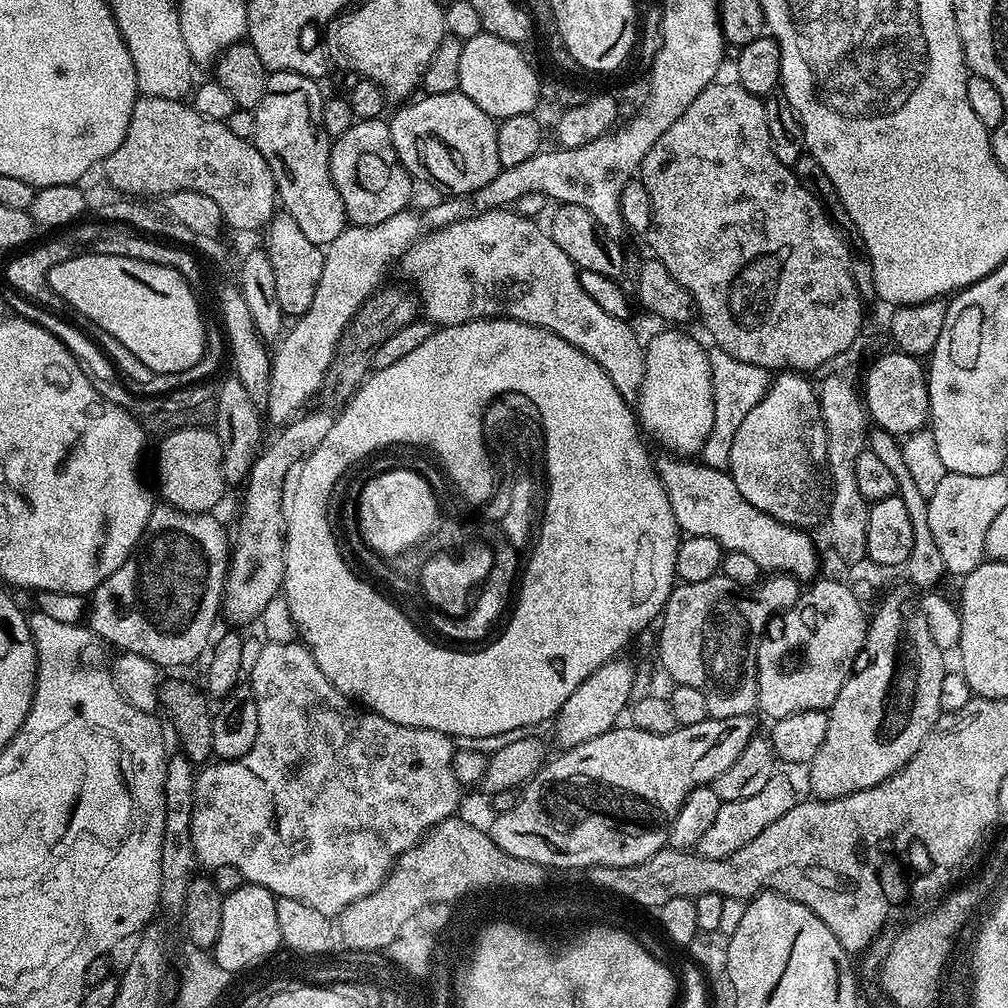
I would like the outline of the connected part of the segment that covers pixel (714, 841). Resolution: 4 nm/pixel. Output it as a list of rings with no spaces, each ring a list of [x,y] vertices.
[[[777,774],[770,778],[770,782],[766,782],[766,786],[762,786],[762,790],[758,790],[758,794],[745,800],[721,803],[710,830],[702,834],[698,845],[699,855],[706,858],[726,858],[734,854],[734,850],[742,850],[746,842],[754,842],[754,838],[758,838],[758,834],[766,830],[766,826],[778,822],[778,818],[782,818],[782,814],[786,814],[786,810],[793,808],[797,802],[795,786],[783,774]]]

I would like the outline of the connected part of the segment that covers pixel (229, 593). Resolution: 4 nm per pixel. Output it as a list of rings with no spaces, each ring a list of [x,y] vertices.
[[[308,412],[297,415],[279,429],[280,432],[272,441],[265,443],[256,457],[254,466],[250,470],[246,483],[243,485],[244,506],[240,510],[240,522],[234,528],[234,543],[230,548],[230,563],[228,575],[224,582],[224,598],[222,601],[223,619],[233,620],[236,624],[248,624],[260,618],[266,610],[267,603],[275,596],[281,595],[284,587],[284,542],[286,539],[286,488],[284,483],[288,480],[288,471],[308,459],[313,452],[330,434],[333,413]]]

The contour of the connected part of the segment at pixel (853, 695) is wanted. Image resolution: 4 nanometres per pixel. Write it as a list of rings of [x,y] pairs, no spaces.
[[[892,588],[885,596],[883,593],[879,597],[875,605],[876,613],[871,613],[868,621],[862,663],[848,677],[842,690],[838,690],[838,698],[832,707],[827,709],[826,738],[807,769],[808,784],[812,787],[813,797],[821,800],[842,798],[889,780],[895,772],[910,762],[932,727],[940,721],[940,696],[942,678],[946,671],[946,656],[941,652],[938,642],[934,642],[928,618],[921,605],[916,605],[916,600],[912,597],[913,589],[908,588]]]

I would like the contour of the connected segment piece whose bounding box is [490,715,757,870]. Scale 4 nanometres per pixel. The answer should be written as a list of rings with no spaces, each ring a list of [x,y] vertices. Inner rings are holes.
[[[751,715],[735,716],[734,718],[714,716],[702,722],[694,722],[694,726],[686,726],[685,728],[678,726],[670,734],[646,734],[646,730],[638,730],[631,726],[625,726],[625,728],[621,728],[621,726],[612,727],[608,732],[599,734],[596,738],[590,738],[589,741],[561,751],[561,756],[553,755],[541,772],[524,785],[515,806],[495,817],[496,821],[493,822],[492,828],[490,827],[491,838],[506,854],[510,854],[514,858],[529,860],[535,864],[545,865],[549,869],[581,868],[581,870],[587,870],[596,867],[598,864],[625,868],[626,866],[646,862],[646,858],[650,858],[665,847],[665,829],[672,823],[673,818],[678,814],[678,810],[682,810],[688,795],[696,788],[711,785],[712,781],[718,778],[718,774],[730,770],[730,766],[736,761],[738,754],[742,754],[742,750],[757,735],[756,724],[752,719]]]

